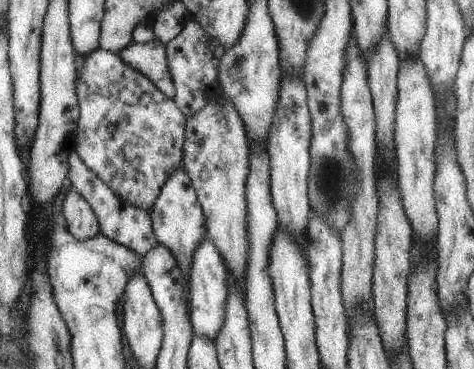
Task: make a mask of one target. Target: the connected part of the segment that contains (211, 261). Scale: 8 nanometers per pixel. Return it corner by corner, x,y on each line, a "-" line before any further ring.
205,236
192,255
189,274
189,317
194,335
201,335
215,342
218,329
223,323
226,297
227,268
220,253

